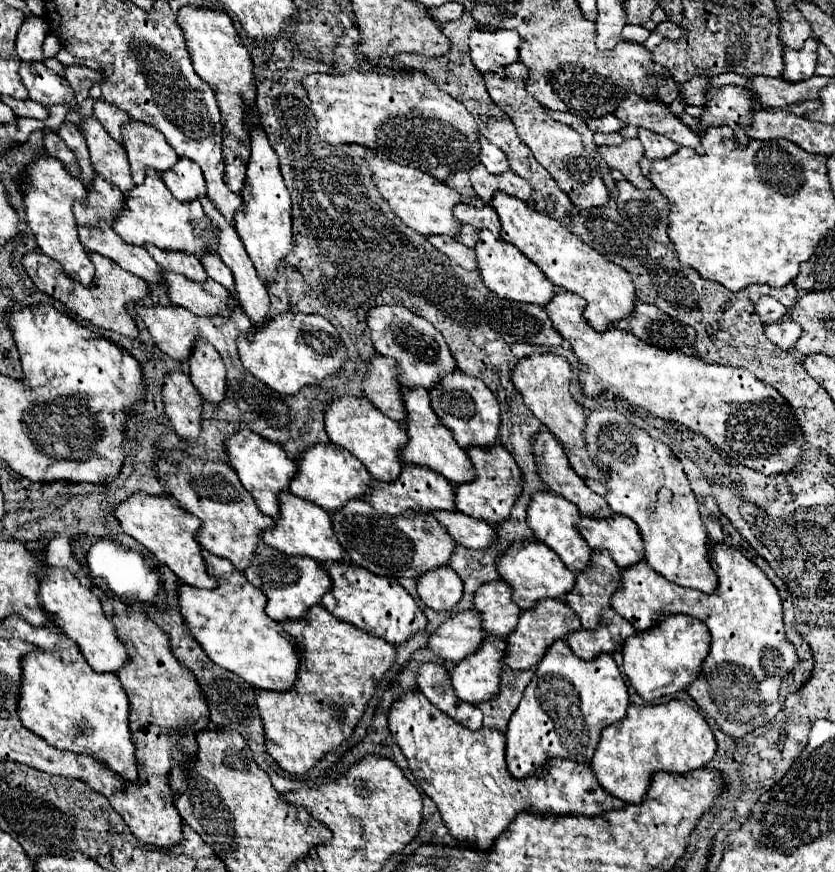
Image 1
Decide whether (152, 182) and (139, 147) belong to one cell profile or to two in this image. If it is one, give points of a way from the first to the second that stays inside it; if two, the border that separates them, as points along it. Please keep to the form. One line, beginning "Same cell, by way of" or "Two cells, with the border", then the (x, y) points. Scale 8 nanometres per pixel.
Two cells, with the border (135, 184), (140, 184), (144, 182), (145, 170), (147, 168), (155, 169), (160, 174)

